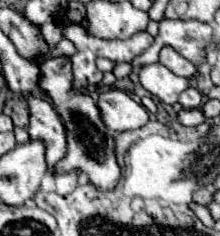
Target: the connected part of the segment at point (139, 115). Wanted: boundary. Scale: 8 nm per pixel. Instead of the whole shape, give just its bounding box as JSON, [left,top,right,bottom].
[95,91,149,131]

